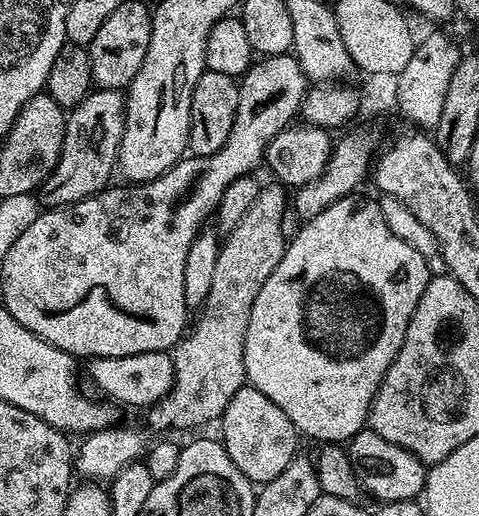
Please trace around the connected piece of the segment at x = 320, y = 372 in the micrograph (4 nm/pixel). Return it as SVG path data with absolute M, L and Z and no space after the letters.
M353 195L338 199L326 211L307 218L304 225L296 233L296 238L287 242L282 259L278 267L262 283L262 291L258 291L258 299L254 299L254 307L250 307L250 323L246 327L246 343L244 344L244 375L247 384L253 385L266 399L278 403L282 411L286 411L286 419L294 423L297 434L309 437L315 443L347 443L354 435L358 435L361 429L368 425L368 412L372 410L372 401L376 397L378 387L384 381L386 371L390 363L398 355L398 351L404 342L406 327L414 315L414 307L418 299L422 299L422 291L426 291L430 280L428 273L429 258L423 257L410 243L398 239L394 231L386 223L386 219L380 210L380 201L371 201L368 197Z

